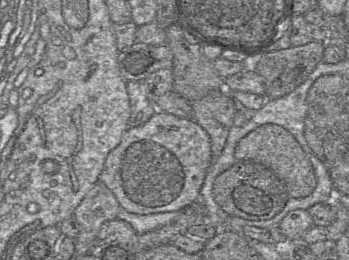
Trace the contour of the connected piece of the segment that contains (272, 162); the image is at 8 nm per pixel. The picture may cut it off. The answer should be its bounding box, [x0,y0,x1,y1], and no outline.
[236,124,316,198]

